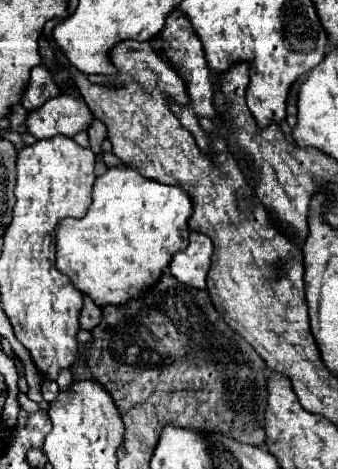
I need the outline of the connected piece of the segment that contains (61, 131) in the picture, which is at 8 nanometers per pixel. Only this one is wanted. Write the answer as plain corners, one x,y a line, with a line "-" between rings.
59,95
55,99
45,101
39,109
29,111
27,115
27,131
35,137
35,139
49,139
53,135
69,135
73,137
77,131
83,131
89,127
93,115
89,111
89,107
81,101
81,99
73,99
69,95

